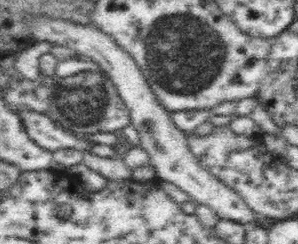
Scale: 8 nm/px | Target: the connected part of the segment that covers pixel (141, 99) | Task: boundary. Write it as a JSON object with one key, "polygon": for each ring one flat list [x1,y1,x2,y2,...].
{"polygon":[[44,20,34,28,32,34,38,43,52,42,54,45,68,47,83,58,97,62,101,66,126,105,131,125,138,131,140,146,149,154,150,164,155,168,156,179,175,184,180,190,189,194,194,203,205,204,212,208,219,218,233,220,245,226,267,225,268,222,260,224,256,220,256,214,245,200,242,200,239,193,200,164,188,146,187,135,173,123,171,112,156,99,153,93,154,85,145,78,134,56,118,45,112,36,98,28,80,26,68,20]]}

